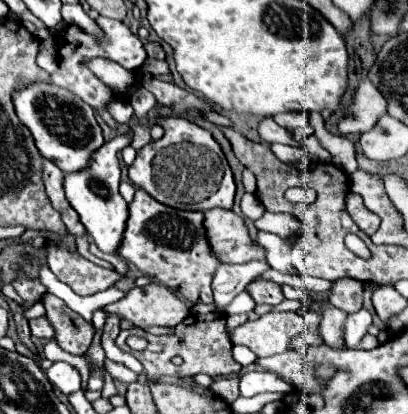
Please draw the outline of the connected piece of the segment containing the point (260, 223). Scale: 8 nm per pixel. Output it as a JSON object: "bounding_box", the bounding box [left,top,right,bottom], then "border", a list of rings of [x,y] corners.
{"bounding_box":[255,212,301,238],"border":[[[265,212],[259,220],[255,220],[255,226],[257,226],[257,230],[267,230],[267,232],[273,232],[281,238],[295,236],[301,230],[301,222],[295,220],[295,216],[271,214],[271,212]]]}

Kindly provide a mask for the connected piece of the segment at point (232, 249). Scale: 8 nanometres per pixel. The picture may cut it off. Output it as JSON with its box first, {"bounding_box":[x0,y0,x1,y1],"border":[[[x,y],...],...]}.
{"bounding_box":[205,208,267,264],"border":[[[213,208],[205,212],[207,236],[215,254],[227,264],[245,264],[251,260],[265,260],[267,250],[249,238],[247,226],[233,210]]]}

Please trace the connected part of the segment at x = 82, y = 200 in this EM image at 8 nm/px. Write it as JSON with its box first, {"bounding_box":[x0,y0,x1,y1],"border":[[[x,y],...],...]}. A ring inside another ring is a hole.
{"bounding_box":[63,130,133,254],"border":[[[131,130],[123,136],[115,136],[111,142],[103,144],[99,148],[99,152],[95,152],[95,156],[91,160],[91,168],[87,168],[85,172],[65,174],[65,182],[63,182],[69,204],[77,210],[83,226],[87,228],[89,236],[95,240],[99,250],[103,250],[107,254],[117,254],[117,250],[121,248],[121,242],[123,242],[125,228],[127,228],[129,204],[119,194],[119,174],[121,174],[121,170],[119,170],[117,152],[123,150],[125,146],[129,146],[131,140],[133,140]]]}

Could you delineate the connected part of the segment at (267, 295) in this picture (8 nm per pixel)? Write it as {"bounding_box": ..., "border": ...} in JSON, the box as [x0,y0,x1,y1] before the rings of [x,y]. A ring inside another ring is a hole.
{"bounding_box":[247,276,283,304],"border":[[[257,276],[255,280],[251,280],[247,284],[247,292],[249,296],[255,300],[255,304],[279,304],[283,302],[283,294],[281,294],[281,288],[279,284],[271,282],[271,280],[265,280],[261,276]]]}

